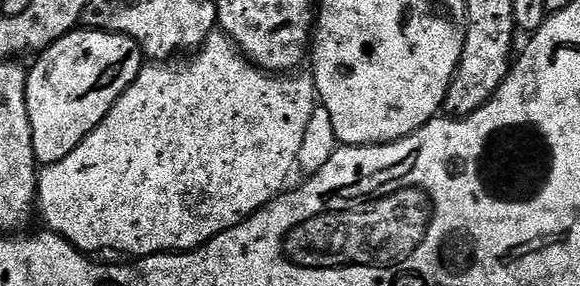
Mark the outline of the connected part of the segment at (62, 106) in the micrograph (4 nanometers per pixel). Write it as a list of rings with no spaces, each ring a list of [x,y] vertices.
[[[73,30],[35,57],[36,65],[28,68],[26,114],[30,114],[30,134],[34,138],[37,165],[53,164],[70,154],[106,118],[118,98],[138,78],[146,57],[129,36],[113,32]]]

